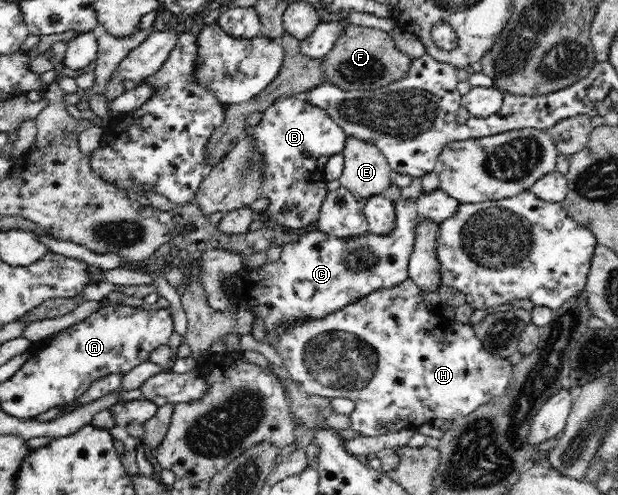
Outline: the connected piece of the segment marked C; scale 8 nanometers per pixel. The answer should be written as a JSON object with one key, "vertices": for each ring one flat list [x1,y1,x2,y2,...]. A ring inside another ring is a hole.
{"vertices":[[434,189,430,193,422,192,414,201,400,198,394,202,395,226,387,234,374,234,374,232,364,232,361,236,354,237,334,237,320,230,306,231,297,240,282,246,281,256,277,261,265,263,262,266,252,269,238,270,231,276,222,280,224,291,231,293,232,305,250,309,254,318,262,319,266,333,269,335,268,345,272,345,272,337,278,333,280,325,292,325,292,323,303,320,322,320,332,313,341,311,348,303,354,303,378,289,384,287,394,287,400,285,402,281,409,278,408,265,410,255,414,251,416,243,416,230,414,227,420,223,422,217,427,217,431,221,440,223,456,213,459,201,450,197,449,193,442,189]]}

